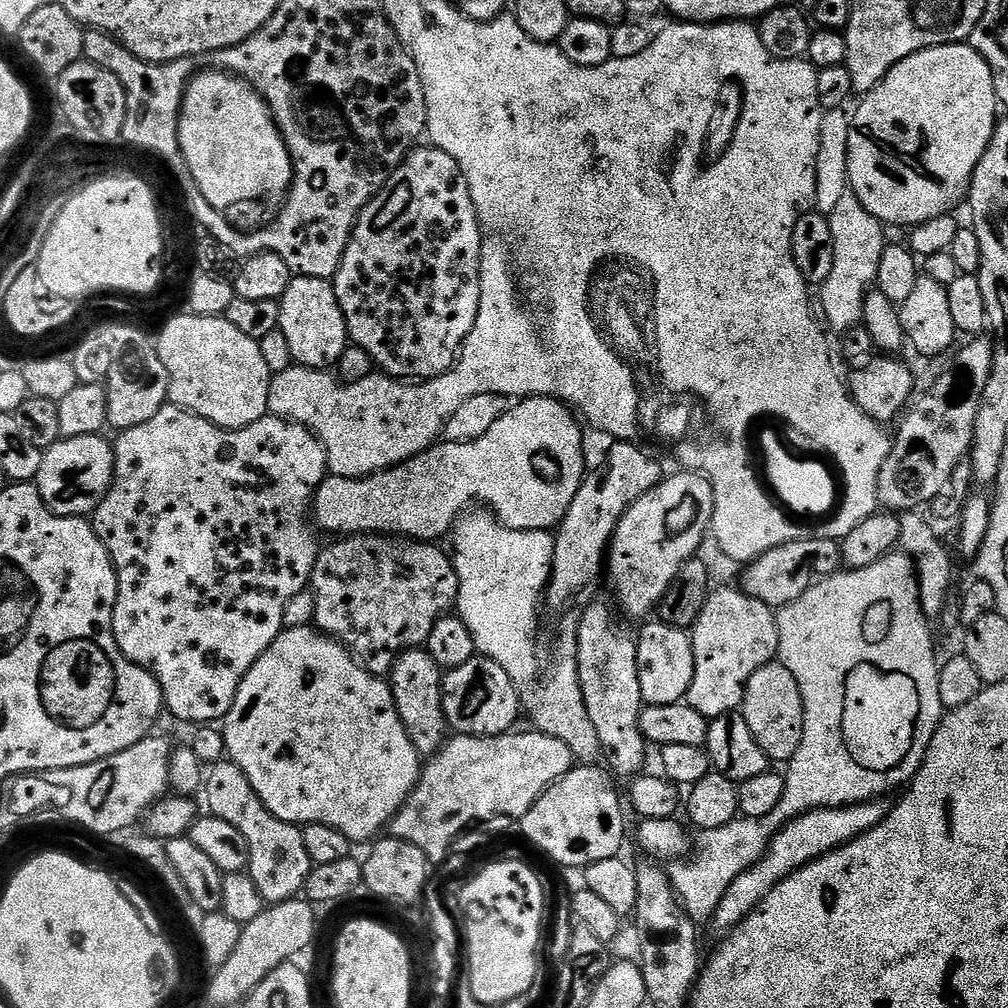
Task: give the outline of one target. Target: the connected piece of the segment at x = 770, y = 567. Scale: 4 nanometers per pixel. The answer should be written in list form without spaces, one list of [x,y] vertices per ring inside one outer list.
[[[826,538],[795,540],[762,554],[747,565],[743,569],[742,590],[748,596],[758,598],[758,602],[768,605],[769,608],[779,610],[802,598],[802,594],[806,594],[806,590],[810,590],[813,584],[836,575],[841,568],[842,557],[837,541]]]

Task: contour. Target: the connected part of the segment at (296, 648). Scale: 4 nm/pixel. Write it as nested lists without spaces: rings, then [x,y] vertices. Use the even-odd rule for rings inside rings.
[[[312,626],[285,628],[278,638],[274,638],[274,642],[268,647],[266,654],[262,654],[262,658],[258,658],[258,662],[254,662],[254,666],[250,666],[246,678],[242,678],[242,686],[238,686],[234,706],[230,706],[230,710],[224,716],[222,731],[226,742],[227,759],[239,766],[242,774],[246,774],[250,786],[254,786],[254,794],[258,794],[258,798],[262,798],[262,802],[266,806],[266,810],[270,810],[270,814],[274,814],[282,822],[290,822],[297,826],[306,824],[334,826],[334,830],[342,830],[342,834],[346,834],[346,838],[353,842],[375,841],[383,833],[380,831],[383,828],[385,831],[391,825],[397,810],[408,801],[408,795],[415,790],[416,783],[420,780],[422,757],[414,750],[414,746],[402,726],[402,718],[398,718],[391,683],[387,679],[367,672],[339,640],[325,636],[323,632]]]

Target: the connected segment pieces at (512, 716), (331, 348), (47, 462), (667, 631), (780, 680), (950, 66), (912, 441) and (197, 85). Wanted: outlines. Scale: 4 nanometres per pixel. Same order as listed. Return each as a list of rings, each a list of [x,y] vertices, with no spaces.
[[[478,654],[470,662],[451,669],[444,676],[444,713],[453,733],[462,736],[503,736],[517,727],[516,719],[521,719],[522,709],[520,695],[516,692],[514,682],[510,682],[510,674],[506,674],[498,662]]]
[[[293,275],[280,301],[279,332],[286,334],[293,361],[305,368],[331,369],[339,365],[342,354],[350,347],[346,318],[338,306],[332,280]]]
[[[103,435],[61,438],[54,446],[44,449],[42,470],[38,470],[34,483],[44,504],[55,516],[88,518],[103,502],[112,485],[116,457],[113,445],[104,439]]]
[[[663,622],[645,623],[644,629],[639,629],[636,641],[636,657],[638,658],[638,686],[642,686],[642,698],[645,705],[670,706],[679,704],[690,690],[690,682],[694,678],[694,650],[692,637],[683,628],[675,628]]]
[[[773,662],[754,670],[744,691],[742,711],[746,718],[746,726],[750,726],[750,734],[754,734],[754,742],[762,746],[769,761],[787,762],[798,750],[798,746],[802,746],[802,694],[798,690],[794,674],[790,674],[790,670],[786,670],[784,664]]]
[[[968,42],[927,48],[921,52],[910,54],[902,62],[894,65],[886,74],[886,78],[882,78],[876,83],[874,90],[863,93],[861,100],[864,101],[857,106],[856,113],[853,111],[850,116],[848,154],[848,187],[858,198],[858,202],[862,202],[862,206],[866,206],[866,210],[870,210],[870,214],[874,214],[874,218],[878,218],[880,223],[885,226],[891,226],[891,224],[915,226],[922,222],[930,222],[930,218],[955,213],[957,211],[955,208],[959,204],[965,203],[968,188],[972,184],[974,170],[978,166],[978,162],[982,162],[982,154],[986,154],[986,150],[990,146],[990,138],[998,123],[998,115],[996,116],[998,101],[994,90],[994,78],[987,62],[977,54],[975,48]]]
[[[969,339],[968,345],[953,358],[952,365],[921,396],[919,393],[911,407],[903,413],[899,421],[900,430],[898,434],[895,433],[891,452],[883,462],[882,470],[879,471],[878,494],[881,507],[901,514],[922,503],[937,501],[936,498],[949,484],[962,458],[965,459],[969,455],[973,442],[974,418],[978,418],[982,390],[986,390],[986,382],[990,382],[992,369],[994,344],[991,339],[984,339]]]
[[[215,70],[197,71],[188,81],[184,92],[184,101],[180,107],[178,122],[178,142],[184,155],[186,166],[202,190],[202,197],[219,213],[227,213],[227,208],[236,208],[239,204],[252,204],[255,200],[280,200],[288,195],[284,188],[292,186],[292,159],[288,147],[272,120],[272,111],[252,85],[232,75],[231,72]]]

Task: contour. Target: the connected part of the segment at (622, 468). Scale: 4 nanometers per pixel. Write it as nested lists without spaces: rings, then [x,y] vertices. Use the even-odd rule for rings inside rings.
[[[616,442],[611,445],[604,465],[597,472],[589,471],[584,477],[570,510],[560,527],[555,529],[554,558],[552,576],[548,579],[546,604],[556,608],[559,604],[568,604],[596,575],[601,575],[606,564],[608,545],[616,532],[622,514],[642,494],[654,490],[660,485],[662,473],[660,464],[652,456],[647,456],[642,449],[632,442]]]

